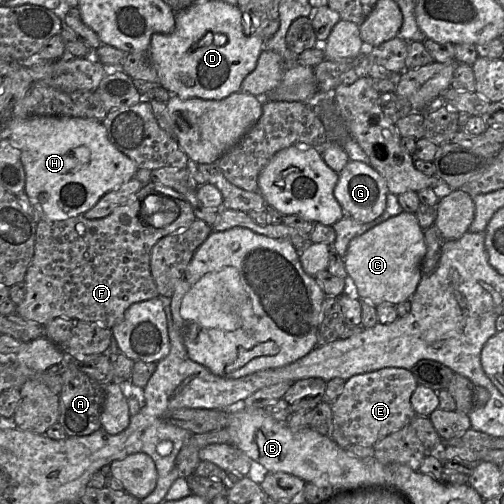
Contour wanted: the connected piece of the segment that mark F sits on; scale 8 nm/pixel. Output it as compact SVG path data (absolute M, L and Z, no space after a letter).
M152 182L104 218L87 219L78 215L60 221L40 220L36 224L33 258L24 279L25 298L17 305L16 314L41 325L55 318L74 318L111 329L124 319L125 311L132 304L159 296L150 270L151 250L162 237L188 228L195 220L183 194Z

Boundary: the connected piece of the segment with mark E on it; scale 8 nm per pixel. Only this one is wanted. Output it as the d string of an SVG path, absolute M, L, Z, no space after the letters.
M398 367L382 368L358 374L346 380L343 392L331 404L330 438L341 448L352 445L373 447L386 436L410 424L416 413L411 396L418 383L410 370Z

